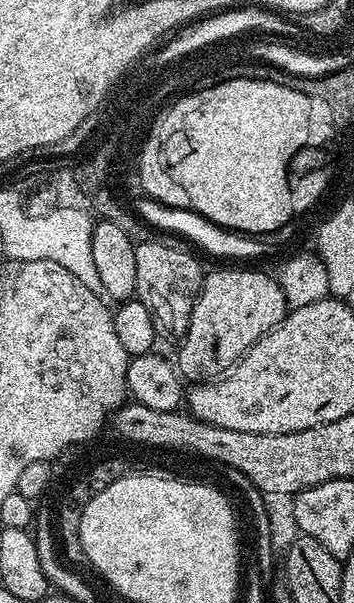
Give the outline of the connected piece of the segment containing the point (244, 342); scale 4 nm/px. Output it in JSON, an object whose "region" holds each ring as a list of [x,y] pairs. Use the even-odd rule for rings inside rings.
{"region":[[[214,269],[202,279],[202,290],[198,292],[196,303],[192,307],[192,319],[188,331],[180,338],[182,345],[176,356],[176,368],[183,378],[190,383],[201,383],[223,376],[231,367],[238,364],[252,346],[265,333],[272,331],[285,319],[288,306],[284,291],[280,291],[277,280],[258,269]]]}

